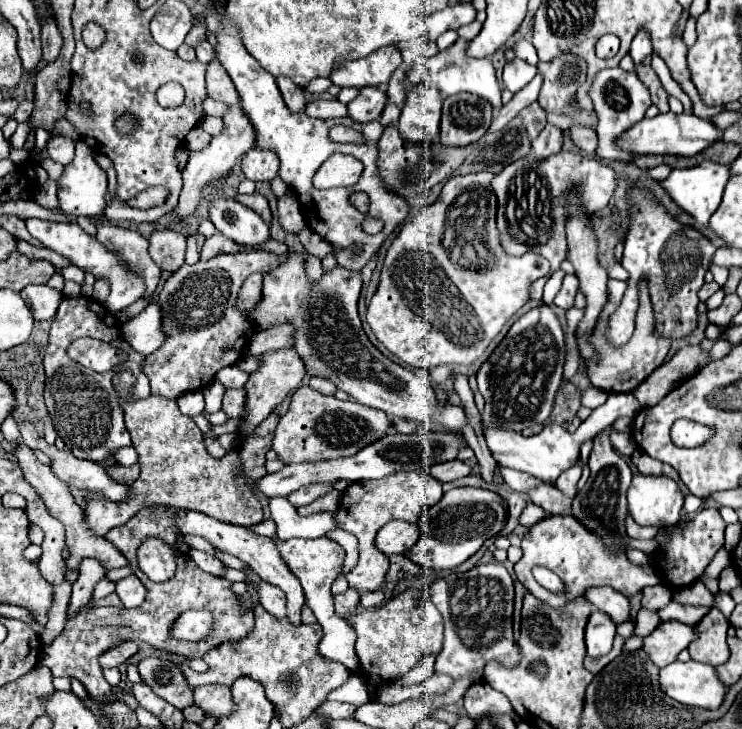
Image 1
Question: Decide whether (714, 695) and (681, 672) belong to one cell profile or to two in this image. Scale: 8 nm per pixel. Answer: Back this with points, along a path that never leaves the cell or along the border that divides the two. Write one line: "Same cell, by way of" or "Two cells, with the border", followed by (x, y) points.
Same cell, by way of (691, 693)

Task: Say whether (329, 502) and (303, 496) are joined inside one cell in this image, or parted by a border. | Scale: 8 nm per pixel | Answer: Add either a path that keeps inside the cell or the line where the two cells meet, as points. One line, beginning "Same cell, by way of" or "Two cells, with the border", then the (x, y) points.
Two cells, with the border (297, 508), (309, 505), (318, 497), (333, 490)

